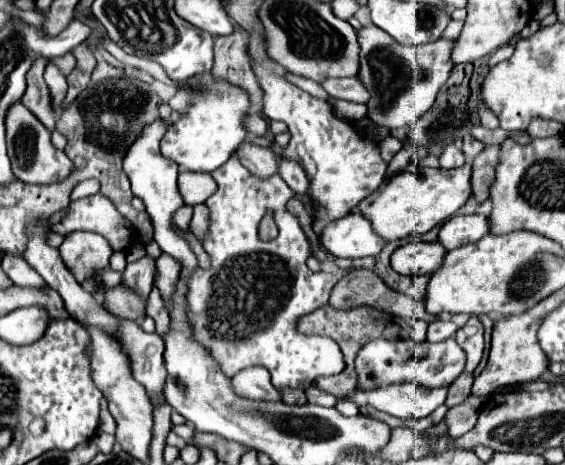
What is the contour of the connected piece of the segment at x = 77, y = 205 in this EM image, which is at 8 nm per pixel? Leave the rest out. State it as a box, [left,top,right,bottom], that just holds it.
[51,194,135,250]

